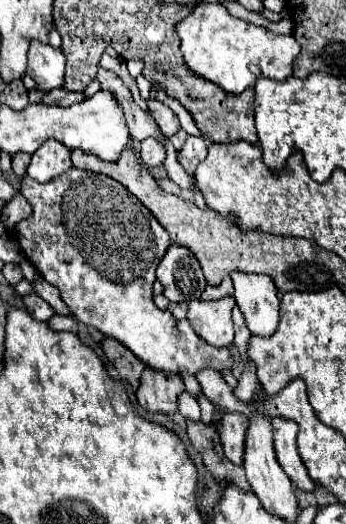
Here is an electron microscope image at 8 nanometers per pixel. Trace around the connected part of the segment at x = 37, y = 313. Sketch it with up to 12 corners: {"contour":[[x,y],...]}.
{"contour":[[38,293],[26,295],[28,313],[36,321],[48,321],[54,315]]}

